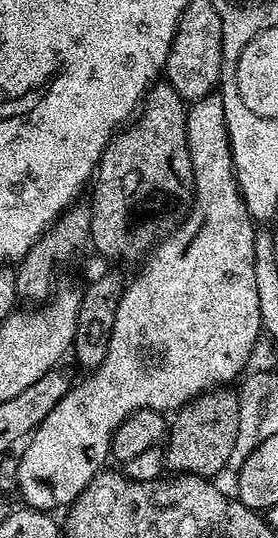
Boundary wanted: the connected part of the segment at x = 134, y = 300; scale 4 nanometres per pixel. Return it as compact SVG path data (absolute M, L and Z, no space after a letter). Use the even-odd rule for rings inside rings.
M213 92L191 103L187 111L186 136L194 179L194 201L188 217L152 247L136 279L125 285L114 316L106 358L87 375L85 382L77 386L75 383L66 396L54 404L50 416L46 416L27 439L16 466L16 486L25 507L56 512L59 506L71 506L90 480L105 469L107 462L104 461L109 461L112 453L112 439L134 411L175 412L205 390L235 383L245 373L244 365L256 341L262 338L258 283L254 281L254 244L258 230L252 227L253 215L240 197L240 186L232 169L232 149L219 93Z

